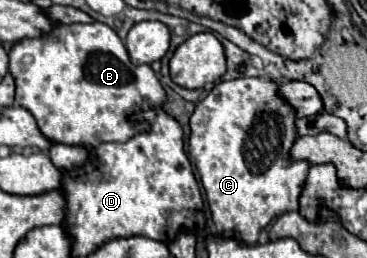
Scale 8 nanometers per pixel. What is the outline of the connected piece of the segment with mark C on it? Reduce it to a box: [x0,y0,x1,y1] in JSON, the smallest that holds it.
[188,78,308,242]

